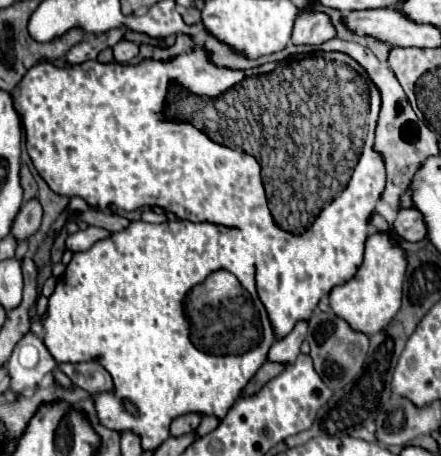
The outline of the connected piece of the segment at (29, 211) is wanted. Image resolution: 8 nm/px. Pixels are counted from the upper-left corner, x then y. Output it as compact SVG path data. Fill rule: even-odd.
M36 199L24 203L18 217L16 217L14 229L12 229L14 239L18 243L30 239L32 233L36 233L36 229L40 229L40 221L42 221L42 205Z

